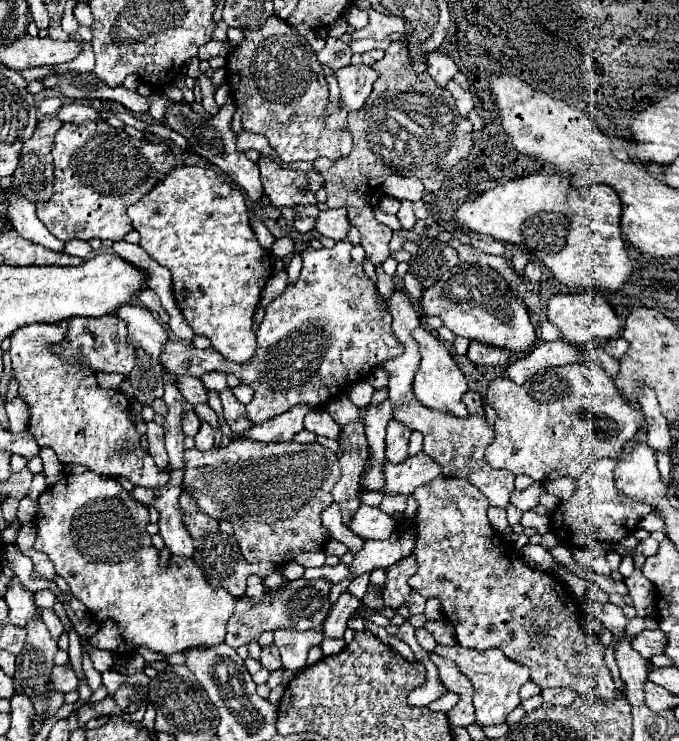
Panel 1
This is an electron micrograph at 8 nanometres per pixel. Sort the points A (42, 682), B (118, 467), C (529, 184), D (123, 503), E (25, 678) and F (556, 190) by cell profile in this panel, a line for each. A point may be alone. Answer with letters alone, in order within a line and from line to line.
A E
B
C F
D

